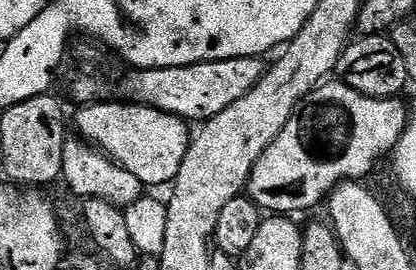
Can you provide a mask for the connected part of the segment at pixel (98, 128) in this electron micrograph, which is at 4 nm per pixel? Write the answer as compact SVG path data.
M104 99L94 105L76 108L74 110L76 112L75 125L73 121L74 132L76 129L79 132L76 134L82 140L94 143L98 148L102 149L112 161L116 161L118 165L125 167L125 171L129 171L129 175L137 175L137 179L141 179L143 186L170 186L174 182L177 171L181 171L181 163L185 163L185 155L191 146L193 133L192 130L187 130L190 129L188 122L148 105L128 103L123 99L118 100L110 101L110 99Z

